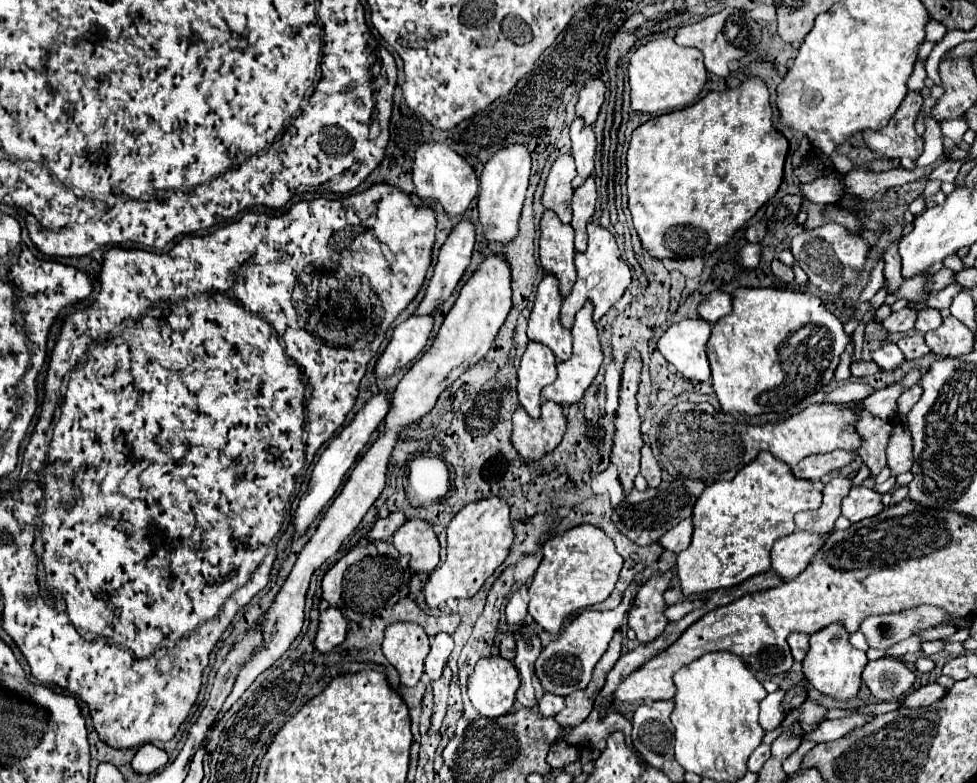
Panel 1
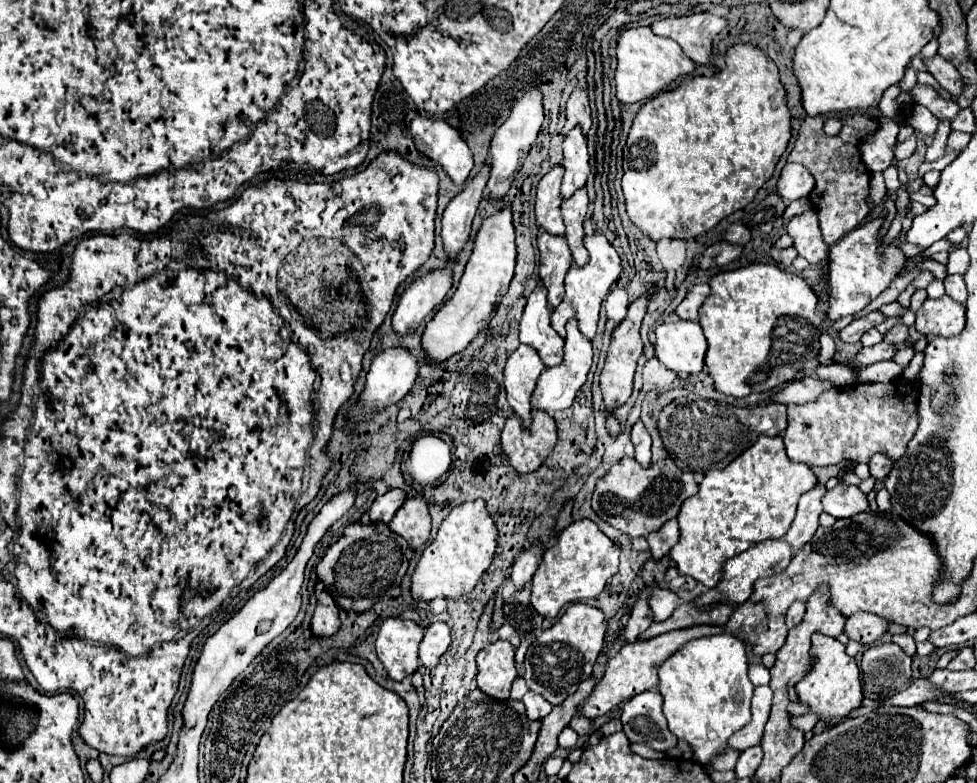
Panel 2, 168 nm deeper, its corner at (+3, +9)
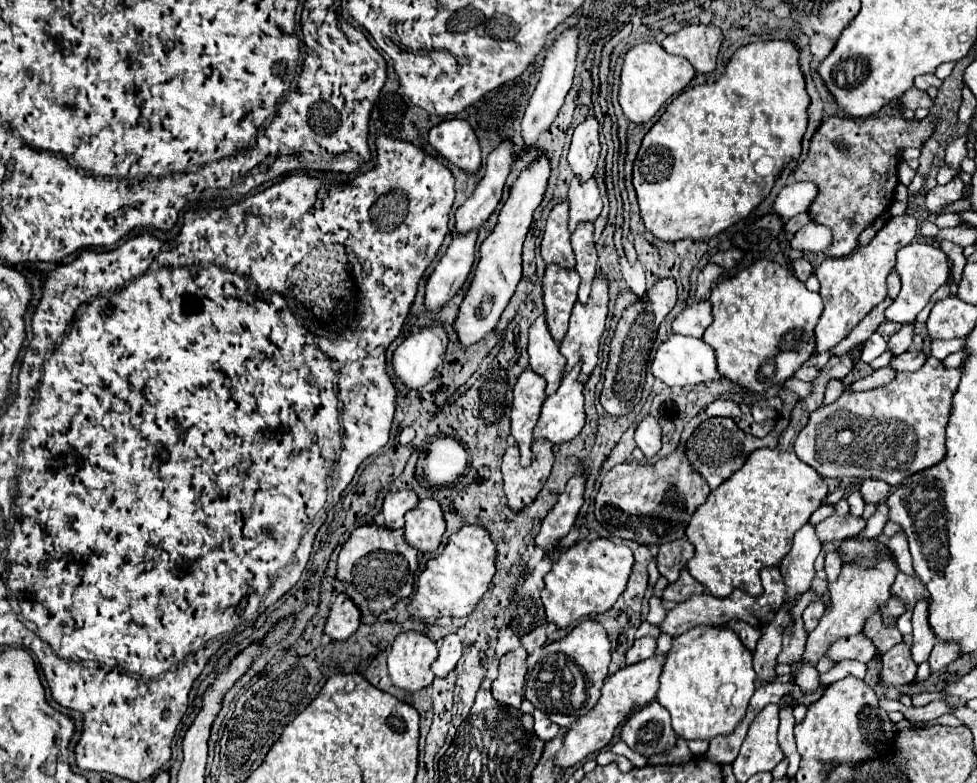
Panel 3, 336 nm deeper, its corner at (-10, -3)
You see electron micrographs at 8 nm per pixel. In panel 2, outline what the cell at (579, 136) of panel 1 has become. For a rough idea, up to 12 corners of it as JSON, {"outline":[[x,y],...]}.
{"outline":[[581,126],[563,138],[563,186],[569,198],[583,188],[589,168]]}

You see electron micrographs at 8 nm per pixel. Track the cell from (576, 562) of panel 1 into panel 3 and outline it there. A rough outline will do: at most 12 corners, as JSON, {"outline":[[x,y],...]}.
{"outline":[[608,538],[562,550],[540,590],[568,628],[610,610],[632,550]]}

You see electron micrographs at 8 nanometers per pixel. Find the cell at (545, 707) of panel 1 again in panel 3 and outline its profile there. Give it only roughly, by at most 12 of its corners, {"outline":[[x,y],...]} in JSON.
{"outline":[[534,710],[534,734],[544,742],[560,732],[546,714]]}

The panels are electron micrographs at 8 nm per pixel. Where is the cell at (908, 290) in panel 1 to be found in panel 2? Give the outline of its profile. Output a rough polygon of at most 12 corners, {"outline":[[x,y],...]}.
{"outline":[[881,218],[829,258],[831,320],[857,314],[905,266],[895,242],[877,258]]}

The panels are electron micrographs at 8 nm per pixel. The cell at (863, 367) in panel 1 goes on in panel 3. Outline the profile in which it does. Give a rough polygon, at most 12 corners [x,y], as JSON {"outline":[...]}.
{"outline":[[902,352],[890,366],[914,372],[926,362],[924,352]]}

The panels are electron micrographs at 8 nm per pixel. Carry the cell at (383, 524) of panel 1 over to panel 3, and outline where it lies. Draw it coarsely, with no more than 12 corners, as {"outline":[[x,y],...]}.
{"outline":[[408,488],[386,494],[386,526],[402,528],[406,510],[418,504]]}

